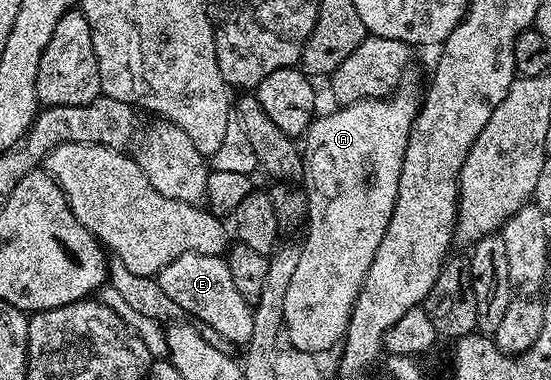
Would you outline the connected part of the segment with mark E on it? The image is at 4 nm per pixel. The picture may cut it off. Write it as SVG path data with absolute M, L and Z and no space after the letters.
M185 253L170 261L168 267L161 269L156 278L162 286L171 287L170 297L182 311L199 317L206 325L211 325L222 337L230 341L245 343L252 335L252 305L244 299L236 283L229 260L221 256L209 257L199 253Z

